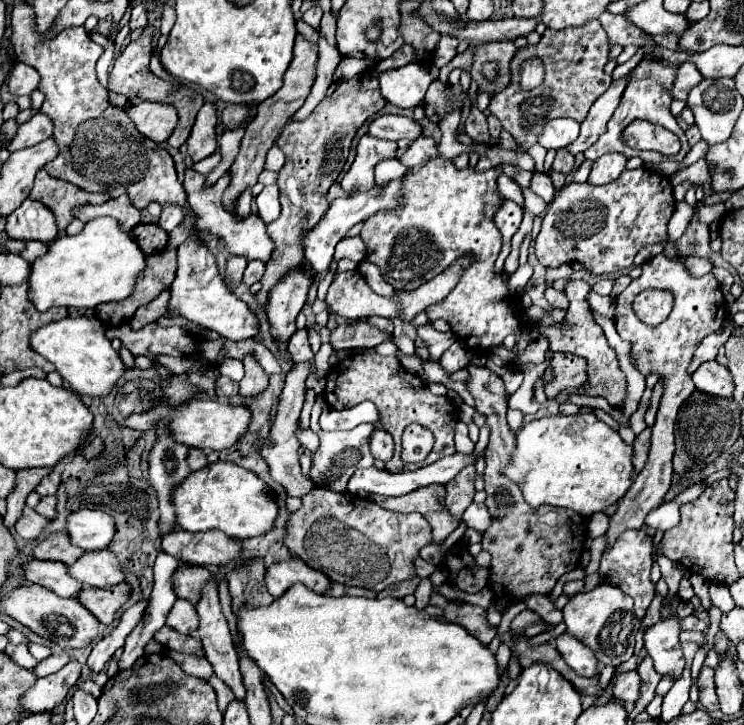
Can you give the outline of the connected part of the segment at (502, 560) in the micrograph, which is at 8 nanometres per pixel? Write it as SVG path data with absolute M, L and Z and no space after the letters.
M465 367L469 379L465 381L467 391L475 397L475 409L487 415L487 425L491 427L491 437L487 445L487 467L483 473L489 513L493 515L493 525L483 533L483 549L491 553L489 567L489 587L495 597L505 603L517 603L529 593L549 595L557 579L579 567L583 543L587 539L587 519L575 511L561 507L531 507L517 483L511 483L501 471L511 463L515 451L515 435L511 433L505 413L507 413L507 391L503 379L489 367Z

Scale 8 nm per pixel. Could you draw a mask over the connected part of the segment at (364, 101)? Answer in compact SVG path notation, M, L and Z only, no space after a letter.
M361 73L349 81L335 81L325 98L309 115L309 119L301 123L289 121L279 135L277 145L285 153L285 165L279 171L277 179L281 191L281 215L267 225L267 235L275 243L275 255L271 255L271 263L267 263L267 271L261 277L263 287L255 295L263 311L267 303L267 291L275 287L275 283L279 283L279 279L283 279L287 271L295 271L295 267L303 265L303 235L311 231L327 213L329 203L325 199L325 193L339 177L347 161L353 135L363 125L363 121L375 115L383 105L385 99L379 93L379 83L375 75Z

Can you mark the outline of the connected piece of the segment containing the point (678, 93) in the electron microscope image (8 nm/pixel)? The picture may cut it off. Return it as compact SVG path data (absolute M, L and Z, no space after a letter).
M683 63L679 67L677 79L675 79L675 85L673 85L673 91L671 91L673 99L687 101L687 95L691 91L691 87L697 87L701 81L703 81L703 77L699 75L699 69L693 63Z

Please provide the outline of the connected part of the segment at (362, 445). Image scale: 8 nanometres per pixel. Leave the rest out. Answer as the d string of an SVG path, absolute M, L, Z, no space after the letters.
M318 396L312 408L310 416L310 429L317 431L321 445L317 449L317 453L313 455L313 467L311 467L311 479L315 485L327 485L331 491L343 491L345 481L355 473L355 469L361 467L371 467L373 465L373 455L369 449L369 439L371 439L371 431L375 431L375 427L371 423L361 423L351 431L333 431L327 433L323 431L318 424L318 416L321 415L326 400L323 396Z

